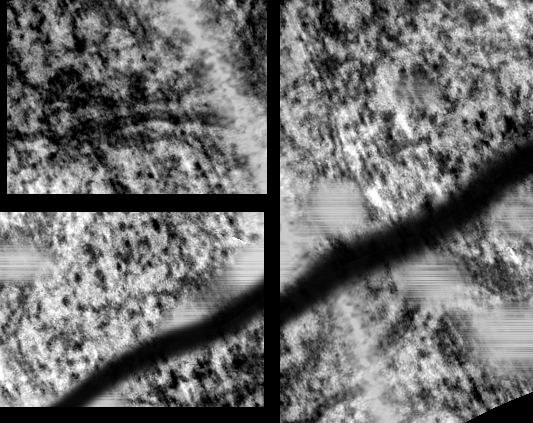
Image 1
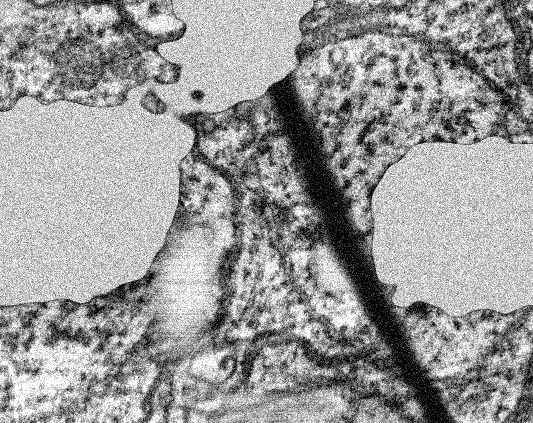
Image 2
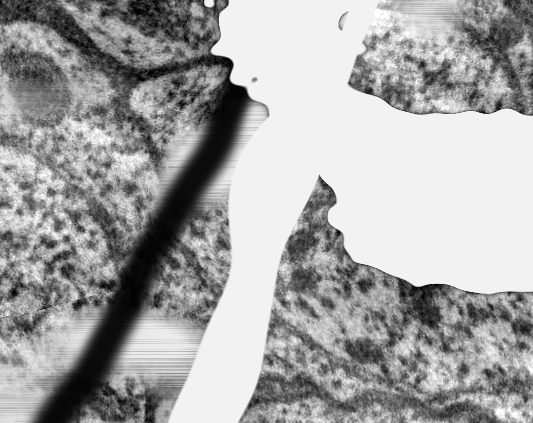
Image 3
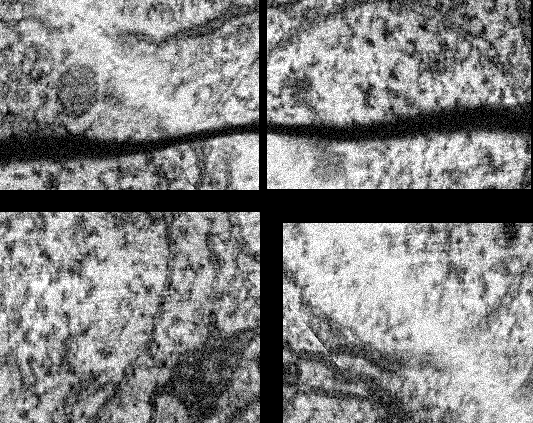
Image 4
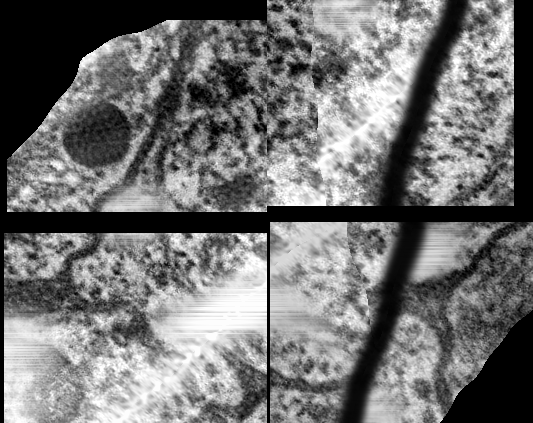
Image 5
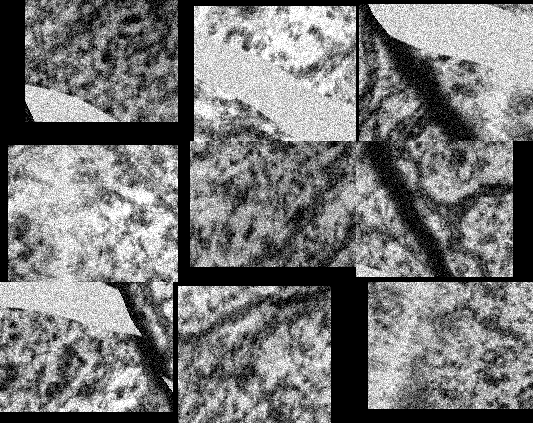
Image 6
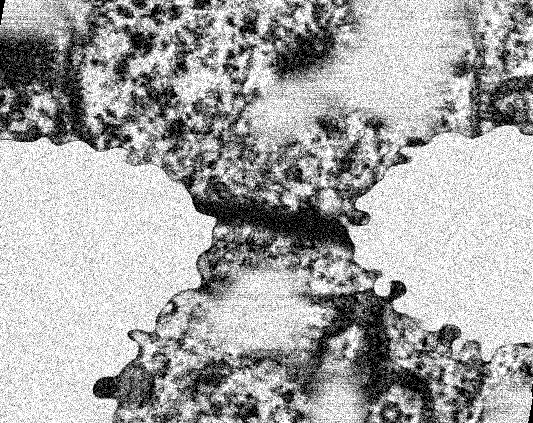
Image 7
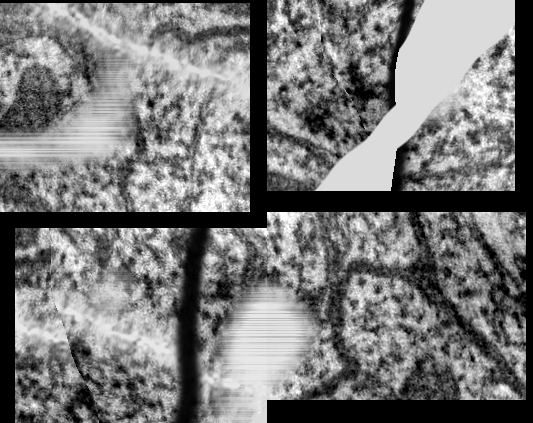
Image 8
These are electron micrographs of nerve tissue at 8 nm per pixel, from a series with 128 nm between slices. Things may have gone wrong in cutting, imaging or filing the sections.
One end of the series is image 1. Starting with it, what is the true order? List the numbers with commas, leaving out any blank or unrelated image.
1, 4, 2, 6, 3, 7, 8, 5

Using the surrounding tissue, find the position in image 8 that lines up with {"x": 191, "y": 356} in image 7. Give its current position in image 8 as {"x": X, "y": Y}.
{"x": 71, "y": 162}

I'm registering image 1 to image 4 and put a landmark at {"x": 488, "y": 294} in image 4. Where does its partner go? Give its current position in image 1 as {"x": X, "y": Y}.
{"x": 52, "y": 217}

